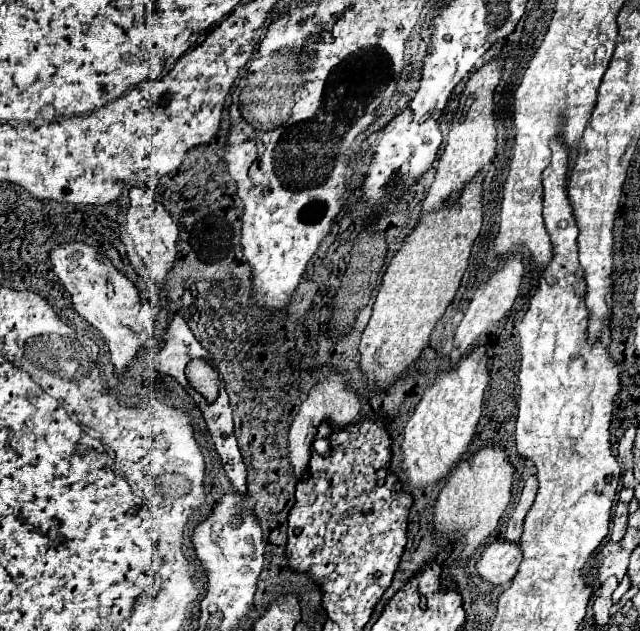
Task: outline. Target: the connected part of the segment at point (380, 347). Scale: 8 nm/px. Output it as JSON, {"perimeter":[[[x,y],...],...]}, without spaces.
{"perimeter":[[[479,172],[453,204],[445,202],[439,210],[423,216],[387,266],[373,306],[373,316],[359,344],[361,370],[369,376],[371,384],[383,388],[403,376],[421,356],[437,320],[453,302],[467,270],[473,242],[481,232],[483,180],[485,172]]]}

